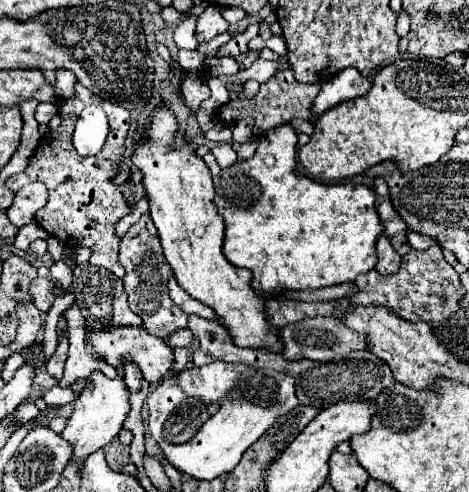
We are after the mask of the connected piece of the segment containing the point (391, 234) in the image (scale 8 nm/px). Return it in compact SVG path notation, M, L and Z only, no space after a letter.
M379 176L375 180L375 192L377 192L377 202L375 202L375 208L383 220L383 226L385 226L385 236L391 240L391 246L397 250L401 244L407 242L407 224L405 220L395 212L393 204L391 204L391 196L389 196L389 186L385 182L383 176Z

